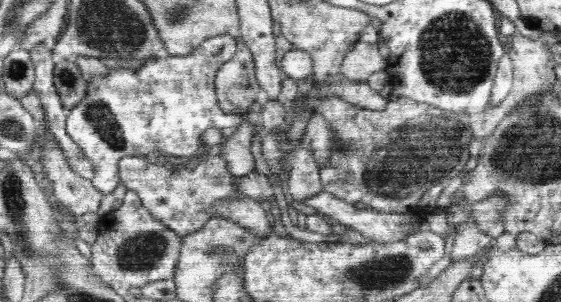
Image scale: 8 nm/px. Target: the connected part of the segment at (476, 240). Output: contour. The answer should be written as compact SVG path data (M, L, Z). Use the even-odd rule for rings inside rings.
M473 218L468 219L464 227L457 228L455 233L454 245L450 253L452 261L470 258L482 252L486 247L495 243L496 238L490 238L480 230Z

